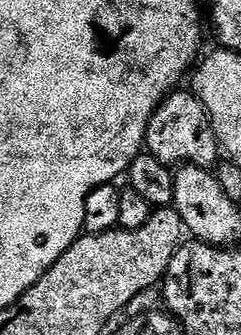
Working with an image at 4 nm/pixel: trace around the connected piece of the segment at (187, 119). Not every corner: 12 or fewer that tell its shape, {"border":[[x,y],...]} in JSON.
{"border":[[177,88],[153,109],[144,149],[170,168],[213,168],[207,108]]}

